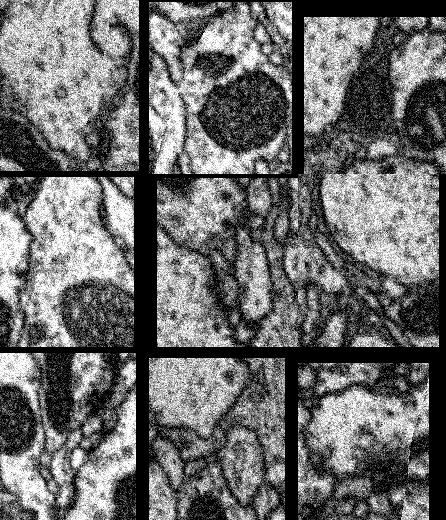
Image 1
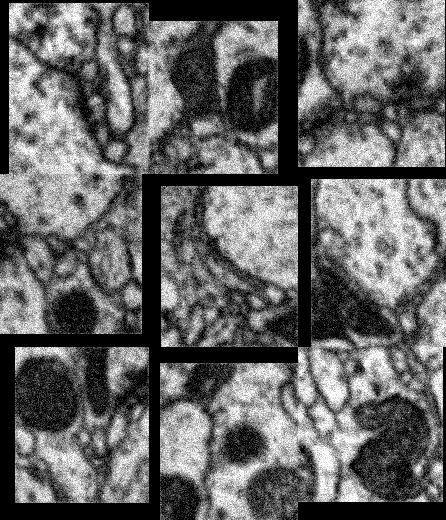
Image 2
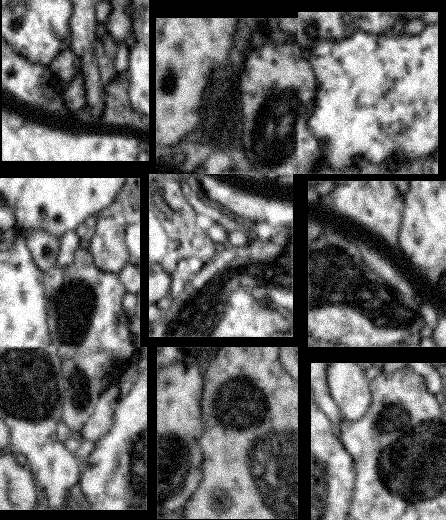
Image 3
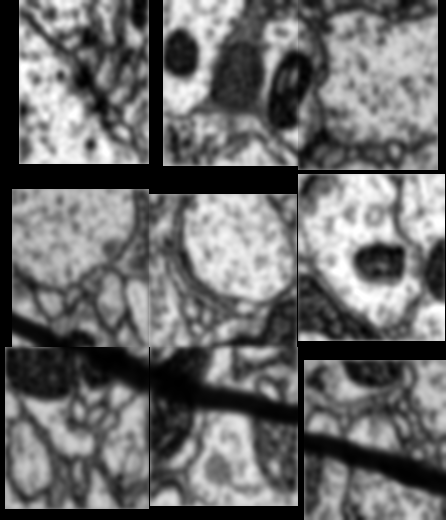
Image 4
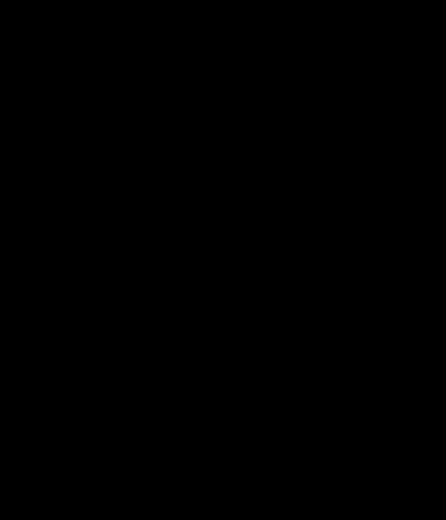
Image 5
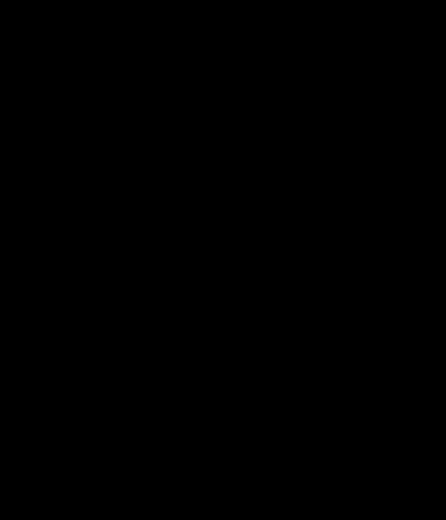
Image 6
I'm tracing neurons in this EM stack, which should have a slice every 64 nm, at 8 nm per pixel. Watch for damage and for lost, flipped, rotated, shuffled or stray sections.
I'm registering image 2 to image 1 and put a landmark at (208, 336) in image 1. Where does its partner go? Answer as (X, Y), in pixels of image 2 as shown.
(71, 159)

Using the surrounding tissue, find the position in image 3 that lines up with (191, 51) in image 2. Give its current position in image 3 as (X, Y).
(216, 78)

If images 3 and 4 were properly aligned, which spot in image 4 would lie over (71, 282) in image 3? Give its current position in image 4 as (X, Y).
(73, 336)

